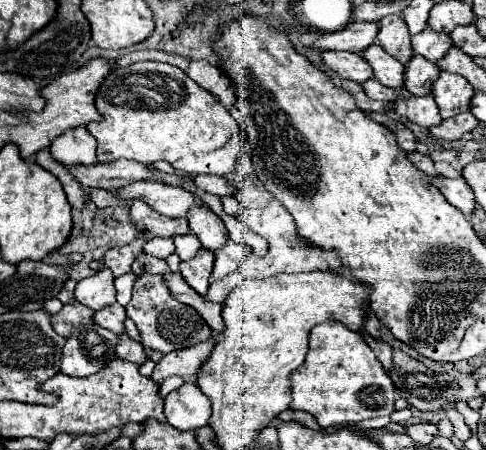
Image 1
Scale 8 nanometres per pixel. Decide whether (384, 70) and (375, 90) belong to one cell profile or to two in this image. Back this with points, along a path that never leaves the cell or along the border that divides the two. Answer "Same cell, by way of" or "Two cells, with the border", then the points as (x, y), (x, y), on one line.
Two cells, with the border (374, 78), (376, 78), (380, 83), (382, 83), (382, 85), (385, 85), (386, 87), (391, 87), (392, 89), (403, 88)

